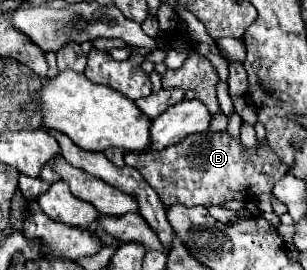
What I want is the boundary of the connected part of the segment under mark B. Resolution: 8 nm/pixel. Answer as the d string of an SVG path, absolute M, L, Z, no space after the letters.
M226 131L194 133L162 151L130 151L124 155L124 161L144 177L166 207L176 203L186 207L212 207L224 205L226 201L252 201L260 193L272 193L274 183L290 171L268 143L258 143L250 155L240 139L232 139Z

